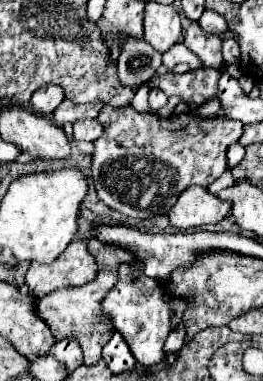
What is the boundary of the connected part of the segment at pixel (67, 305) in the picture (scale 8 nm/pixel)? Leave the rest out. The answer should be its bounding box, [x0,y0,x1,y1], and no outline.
[36,237,142,365]

